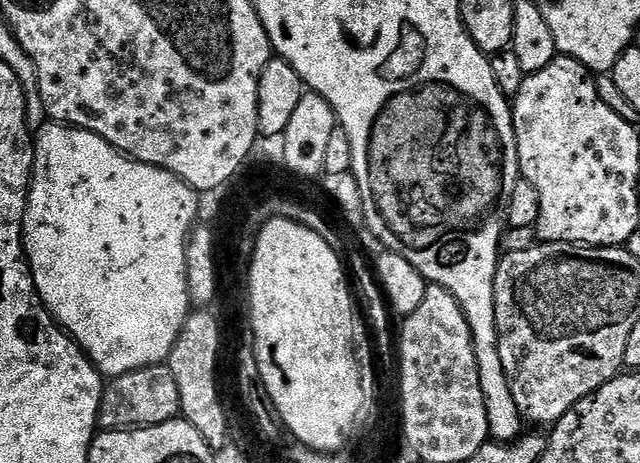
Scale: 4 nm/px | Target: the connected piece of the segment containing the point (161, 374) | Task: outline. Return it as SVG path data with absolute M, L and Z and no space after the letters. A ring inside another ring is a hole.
M166 366L139 368L107 381L100 400L99 427L104 430L147 428L150 424L164 424L180 416L178 382Z

